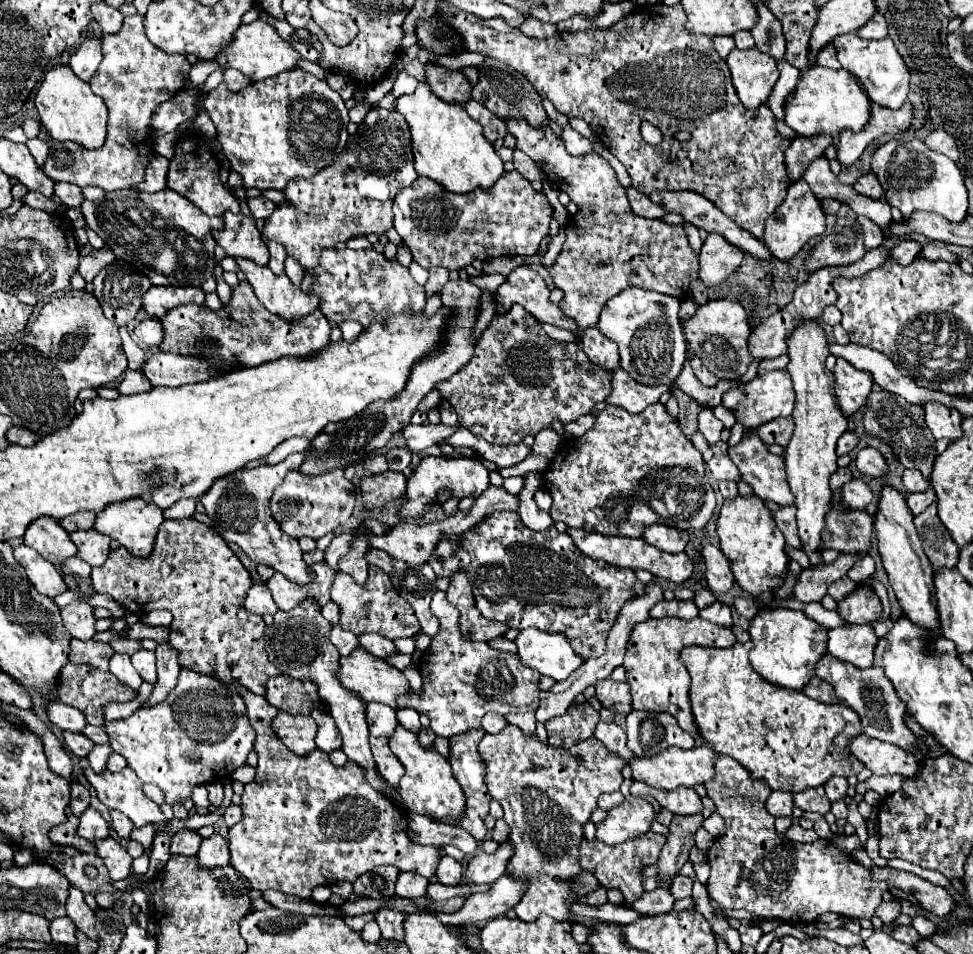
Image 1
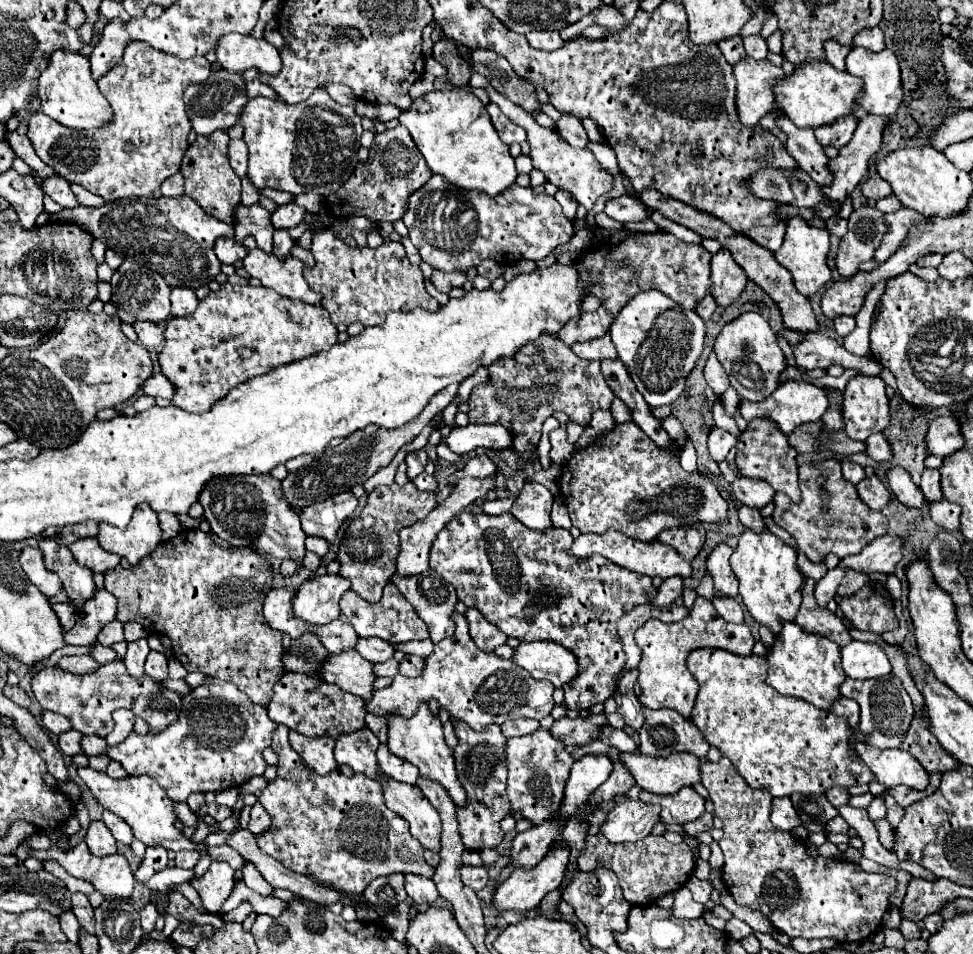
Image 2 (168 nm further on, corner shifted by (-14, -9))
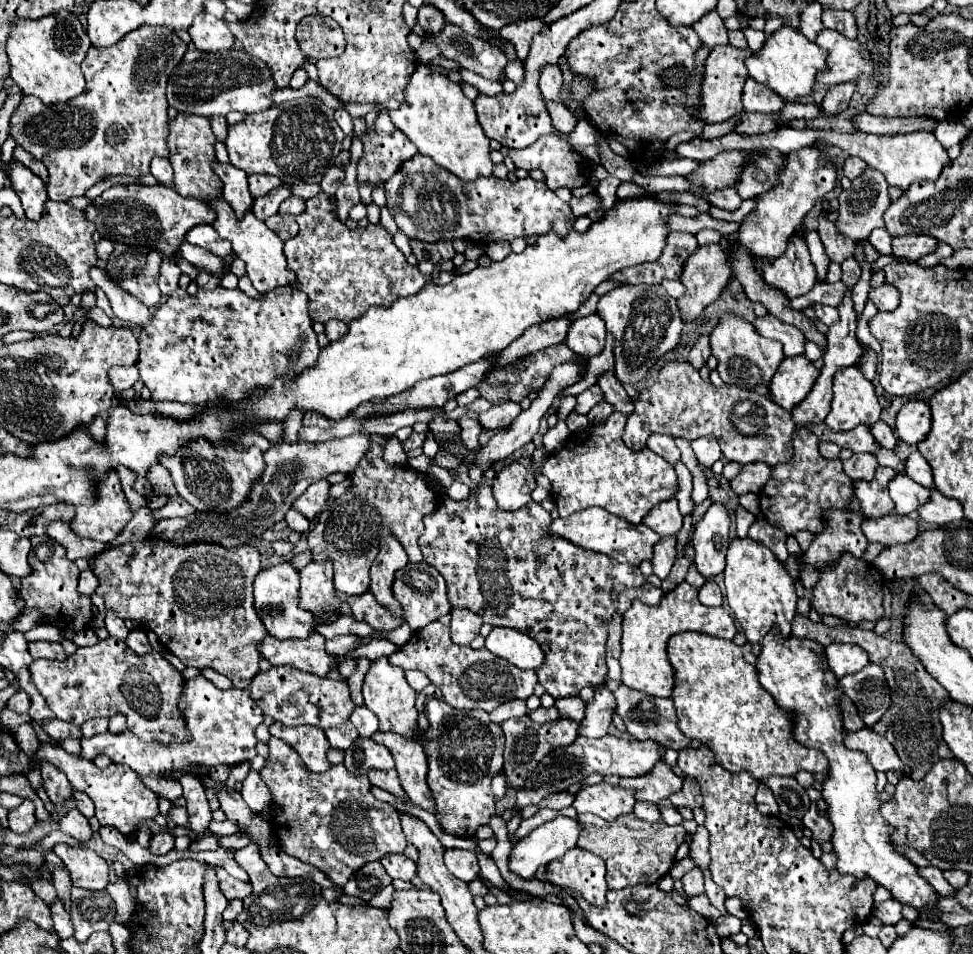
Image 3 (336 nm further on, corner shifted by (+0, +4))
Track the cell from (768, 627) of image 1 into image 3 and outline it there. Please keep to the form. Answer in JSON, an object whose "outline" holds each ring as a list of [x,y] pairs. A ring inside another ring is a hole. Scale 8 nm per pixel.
{"outline":[[[770,631],[770,635],[766,635],[766,639],[762,641],[762,651],[758,655],[756,661],[756,669],[758,669],[758,677],[760,683],[766,691],[772,693],[772,697],[776,699],[776,703],[790,711],[796,717],[796,727],[794,727],[794,737],[798,739],[798,743],[802,743],[804,747],[812,747],[818,749],[826,755],[828,763],[830,763],[830,777],[824,781],[824,789],[822,789],[822,797],[828,803],[828,819],[834,825],[834,835],[832,835],[832,849],[838,855],[838,863],[836,869],[844,875],[852,875],[852,877],[870,877],[874,879],[878,885],[886,887],[892,897],[896,901],[900,901],[902,905],[910,905],[914,909],[928,909],[930,911],[930,919],[938,921],[934,911],[930,909],[936,903],[936,891],[930,887],[930,883],[926,879],[922,879],[916,871],[916,865],[912,865],[904,855],[896,853],[890,847],[890,831],[894,831],[880,815],[878,807],[882,805],[882,801],[876,799],[876,775],[874,769],[870,767],[870,763],[866,763],[866,757],[862,757],[862,753],[858,751],[850,751],[844,745],[844,733],[842,733],[842,717],[838,713],[838,699],[842,697],[842,693],[836,689],[836,675],[830,671],[828,663],[826,663],[826,655],[824,655],[824,647],[818,641],[812,639],[800,639],[800,637],[782,637],[778,631]]]}

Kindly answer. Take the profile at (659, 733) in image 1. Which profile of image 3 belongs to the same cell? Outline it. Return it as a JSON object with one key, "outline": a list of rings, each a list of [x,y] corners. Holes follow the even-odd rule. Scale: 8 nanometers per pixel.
{"outline":[[[620,685],[616,691],[614,691],[614,697],[618,701],[618,707],[616,707],[616,713],[622,717],[624,725],[626,725],[626,731],[638,739],[638,741],[646,741],[646,739],[654,739],[658,741],[664,749],[672,747],[676,751],[680,749],[686,749],[690,745],[690,739],[686,739],[686,735],[680,731],[678,727],[678,719],[676,719],[676,711],[674,711],[674,703],[672,699],[660,699],[660,697],[654,697],[654,695],[648,695],[648,693],[642,693],[642,691],[636,691],[636,689],[630,689],[626,685]]]}

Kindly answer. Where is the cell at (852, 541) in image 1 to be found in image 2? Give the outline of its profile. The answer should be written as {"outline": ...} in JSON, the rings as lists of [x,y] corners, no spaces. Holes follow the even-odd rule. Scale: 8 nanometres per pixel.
{"outline":[[[836,458],[822,460],[818,464],[802,464],[800,466],[800,490],[802,500],[800,504],[792,504],[788,496],[776,494],[774,496],[774,522],[784,528],[790,536],[796,538],[800,552],[804,552],[812,562],[822,562],[826,554],[834,552],[838,558],[858,554],[866,544],[870,544],[874,538],[882,536],[888,528],[888,518],[880,510],[868,508],[854,484],[842,478],[840,462]],[[822,490],[830,494],[828,504],[822,500]]]}

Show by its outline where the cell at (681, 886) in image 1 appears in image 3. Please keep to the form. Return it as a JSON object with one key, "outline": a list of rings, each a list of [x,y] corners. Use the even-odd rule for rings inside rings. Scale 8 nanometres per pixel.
{"outline":[[[700,869],[688,871],[682,877],[682,885],[684,885],[684,891],[686,891],[688,897],[694,897],[694,895],[704,893],[704,877],[702,877],[702,871]]]}

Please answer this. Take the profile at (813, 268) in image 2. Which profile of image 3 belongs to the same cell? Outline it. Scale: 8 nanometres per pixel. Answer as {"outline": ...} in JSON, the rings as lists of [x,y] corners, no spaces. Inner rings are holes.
{"outline":[[[798,233],[790,237],[786,251],[778,259],[762,261],[760,271],[766,283],[786,291],[790,299],[806,295],[816,283],[816,269],[810,259],[810,251],[804,237]]]}

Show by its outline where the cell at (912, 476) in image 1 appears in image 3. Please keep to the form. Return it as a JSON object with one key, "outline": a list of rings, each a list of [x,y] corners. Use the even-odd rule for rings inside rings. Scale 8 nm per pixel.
{"outline":[[[914,451],[914,453],[906,459],[906,475],[908,475],[912,481],[916,481],[916,483],[920,483],[920,485],[924,485],[924,487],[928,487],[928,489],[934,489],[930,465],[926,463],[926,459],[924,459],[918,451]]]}

